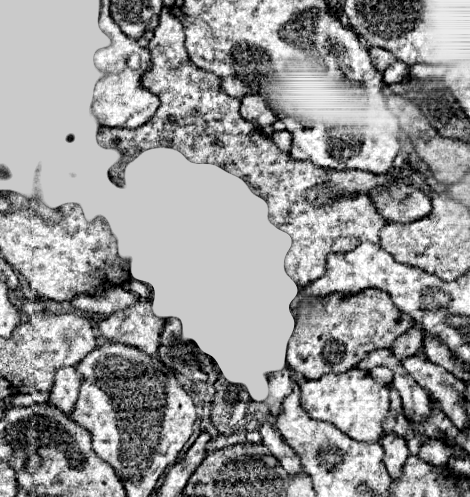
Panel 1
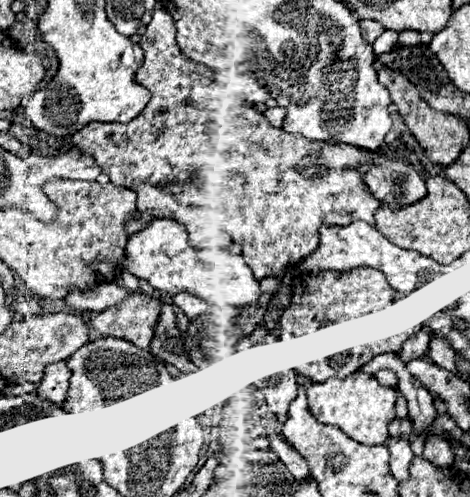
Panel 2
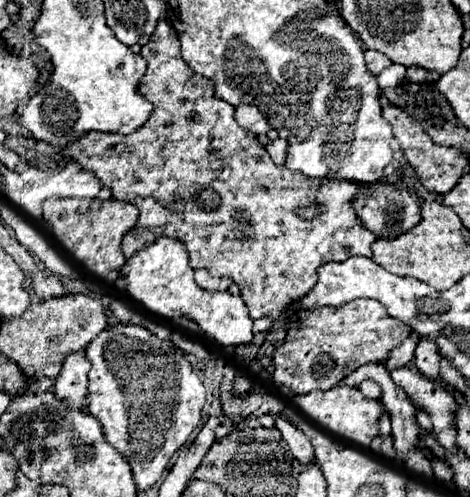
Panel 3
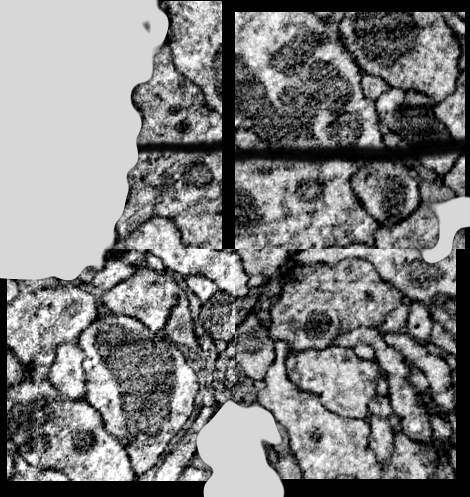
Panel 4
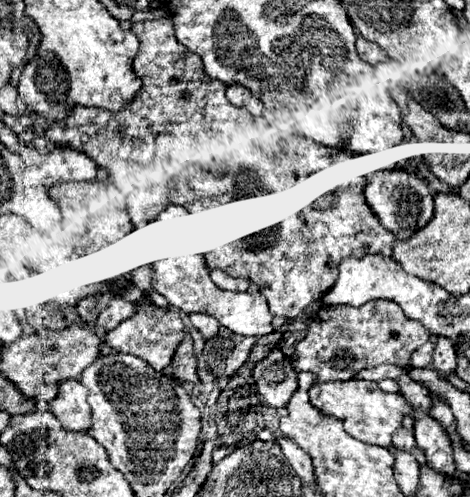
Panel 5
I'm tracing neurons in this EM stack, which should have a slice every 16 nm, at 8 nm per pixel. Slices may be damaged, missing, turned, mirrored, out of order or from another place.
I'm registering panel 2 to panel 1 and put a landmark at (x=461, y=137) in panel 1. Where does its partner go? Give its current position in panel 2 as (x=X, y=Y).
(x=453, y=111)

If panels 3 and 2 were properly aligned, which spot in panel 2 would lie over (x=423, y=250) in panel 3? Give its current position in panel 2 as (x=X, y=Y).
(x=427, y=225)

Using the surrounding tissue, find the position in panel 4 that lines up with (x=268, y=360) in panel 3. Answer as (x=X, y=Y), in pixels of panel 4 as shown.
(x=265, y=314)

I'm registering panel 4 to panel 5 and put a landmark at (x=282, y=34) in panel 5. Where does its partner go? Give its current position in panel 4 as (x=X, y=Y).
(x=289, y=84)

